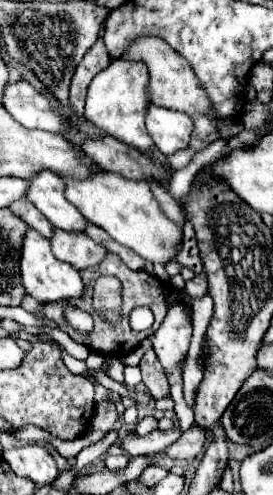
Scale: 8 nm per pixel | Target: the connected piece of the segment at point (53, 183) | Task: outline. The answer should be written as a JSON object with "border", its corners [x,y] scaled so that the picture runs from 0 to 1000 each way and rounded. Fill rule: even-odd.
{"border":[[[179,343],[143,347],[106,368],[99,400],[209,461],[245,469],[311,469],[311,436],[238,400],[238,368]]]}

